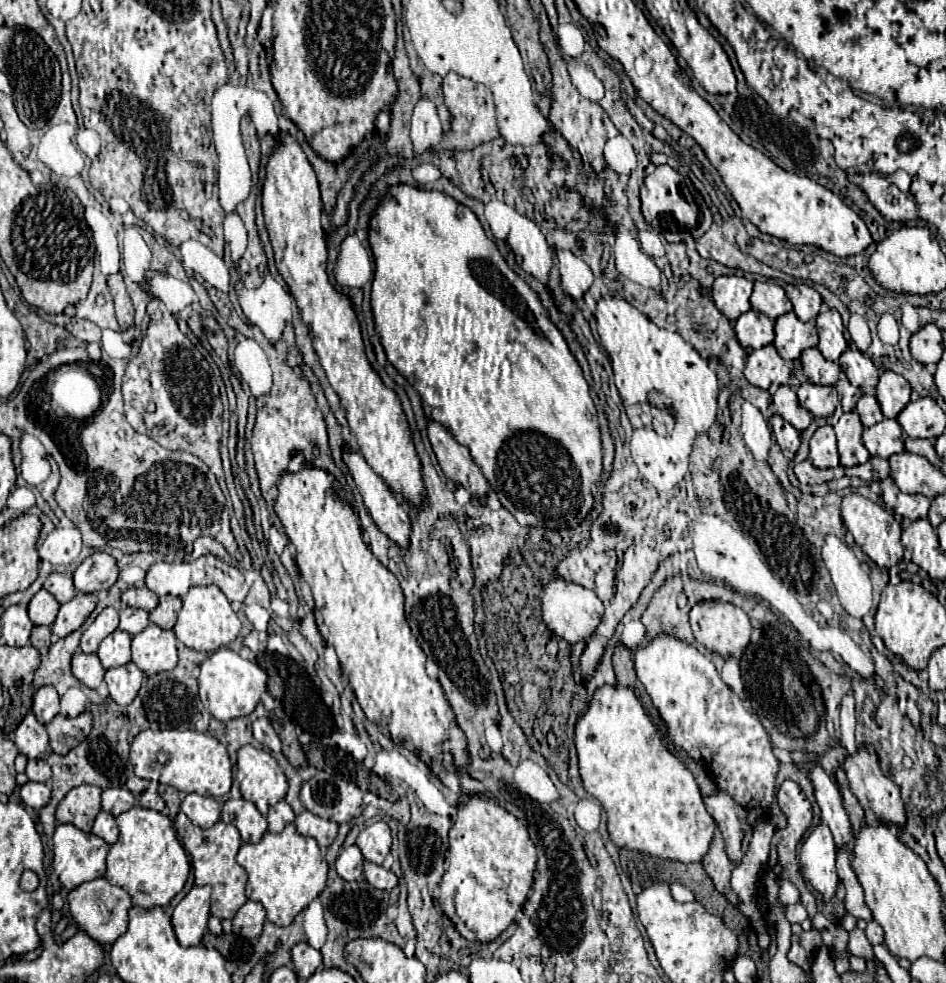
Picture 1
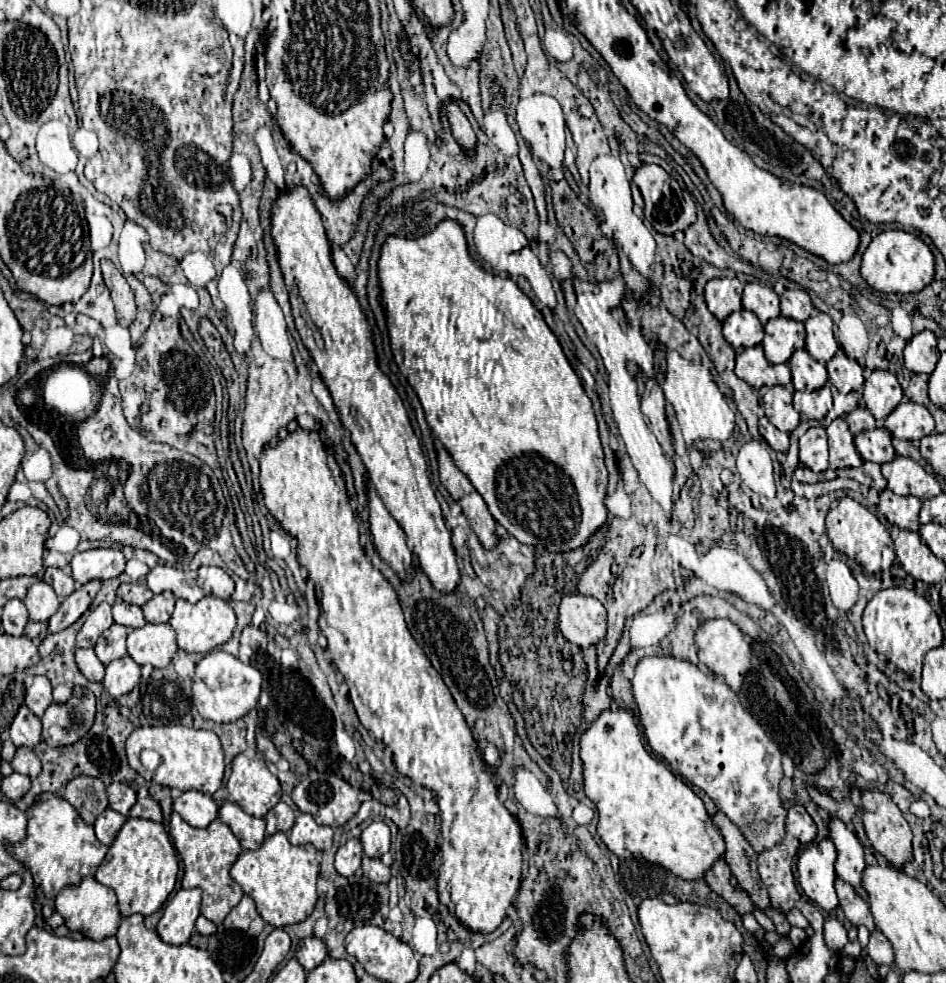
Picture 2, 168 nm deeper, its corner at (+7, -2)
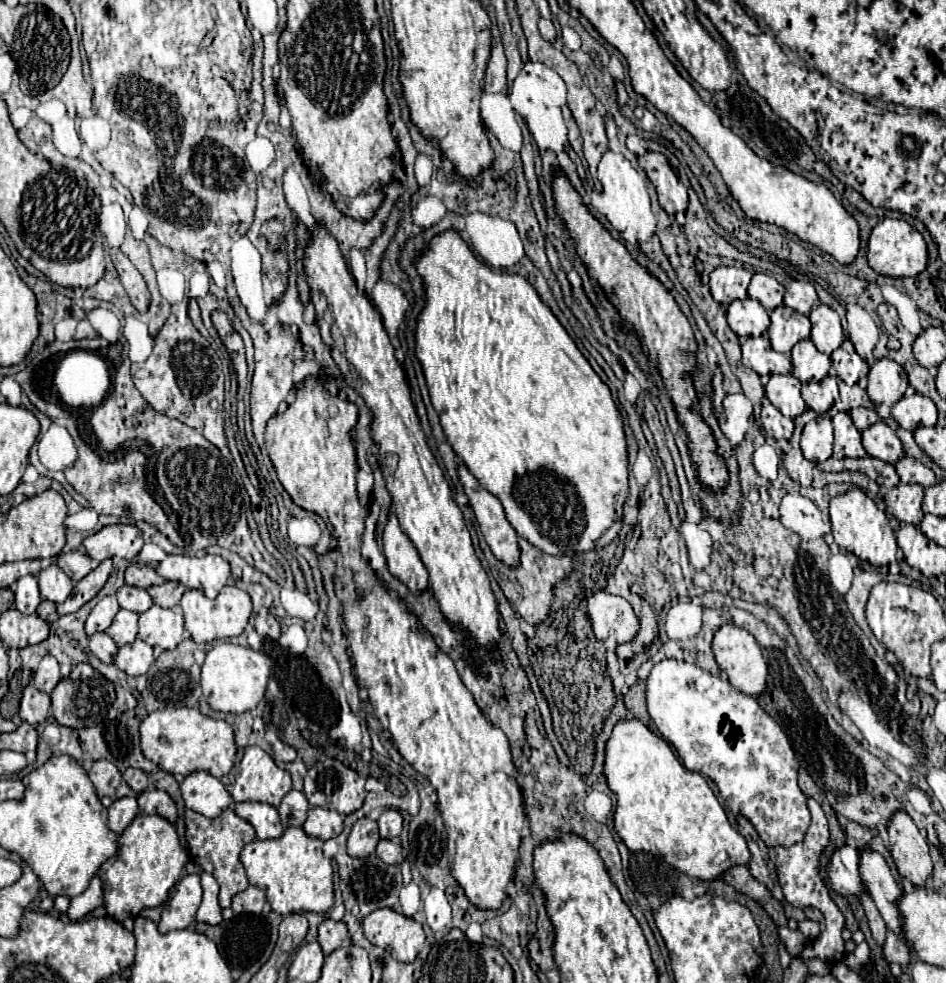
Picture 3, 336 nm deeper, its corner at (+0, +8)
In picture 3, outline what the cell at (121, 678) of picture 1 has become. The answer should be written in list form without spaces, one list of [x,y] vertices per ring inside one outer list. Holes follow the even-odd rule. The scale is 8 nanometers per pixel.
[[[136,639],[134,643],[120,647],[114,663],[128,675],[144,675],[150,669],[150,665],[154,663],[152,647],[146,645],[142,639]]]

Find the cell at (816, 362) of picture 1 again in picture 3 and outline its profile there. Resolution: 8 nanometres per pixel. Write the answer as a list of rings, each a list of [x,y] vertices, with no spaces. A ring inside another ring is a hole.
[[[810,339],[796,343],[792,349],[792,375],[798,377],[802,383],[822,381],[828,375],[830,365],[830,357],[820,353]]]

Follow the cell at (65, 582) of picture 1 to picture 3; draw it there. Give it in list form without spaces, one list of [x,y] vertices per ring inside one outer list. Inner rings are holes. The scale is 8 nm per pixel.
[[[68,551],[58,557],[58,567],[72,579],[80,581],[92,571],[92,559],[84,551]]]

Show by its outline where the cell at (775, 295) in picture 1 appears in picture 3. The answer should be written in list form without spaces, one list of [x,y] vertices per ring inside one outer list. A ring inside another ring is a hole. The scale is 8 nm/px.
[[[756,273],[750,281],[748,287],[748,295],[756,301],[760,301],[764,305],[766,311],[776,309],[778,305],[782,305],[782,297],[784,297],[784,287],[766,273]]]

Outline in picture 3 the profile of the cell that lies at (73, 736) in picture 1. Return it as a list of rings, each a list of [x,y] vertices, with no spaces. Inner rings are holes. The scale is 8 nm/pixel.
[[[78,663],[68,677],[60,679],[60,683],[54,687],[50,697],[52,697],[54,719],[60,725],[66,725],[72,729],[82,729],[92,723],[98,725],[104,721],[110,705],[116,699],[116,691],[114,691],[114,685],[102,673],[98,673],[90,663]]]

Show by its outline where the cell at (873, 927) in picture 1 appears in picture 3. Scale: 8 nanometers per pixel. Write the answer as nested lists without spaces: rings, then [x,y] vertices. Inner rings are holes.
[[[888,931],[886,943],[884,943],[884,957],[888,963],[900,963],[900,965],[908,965],[912,961],[912,955],[906,943],[892,931]]]

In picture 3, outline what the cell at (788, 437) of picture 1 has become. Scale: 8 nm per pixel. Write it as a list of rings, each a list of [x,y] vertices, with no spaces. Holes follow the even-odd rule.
[[[766,397],[762,399],[762,427],[766,431],[768,437],[772,439],[790,439],[792,437],[792,431],[794,431],[794,421],[784,417]]]

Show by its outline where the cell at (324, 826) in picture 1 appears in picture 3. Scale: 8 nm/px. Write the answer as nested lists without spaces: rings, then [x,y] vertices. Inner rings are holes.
[[[310,807],[308,819],[302,827],[310,837],[326,841],[326,839],[334,839],[342,833],[342,823],[344,823],[344,817],[338,811],[322,809],[322,807]]]

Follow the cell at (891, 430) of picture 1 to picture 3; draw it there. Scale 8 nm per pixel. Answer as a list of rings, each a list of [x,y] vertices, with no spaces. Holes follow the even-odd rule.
[[[882,421],[862,431],[862,445],[870,457],[876,457],[890,465],[898,463],[904,457],[904,449],[896,433]]]

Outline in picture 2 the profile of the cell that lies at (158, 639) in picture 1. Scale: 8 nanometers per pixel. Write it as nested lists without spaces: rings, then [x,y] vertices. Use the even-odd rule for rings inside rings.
[[[147,623],[141,629],[129,631],[127,651],[137,665],[151,663],[155,669],[163,669],[171,663],[173,655],[177,653],[175,631],[169,623],[163,625]]]

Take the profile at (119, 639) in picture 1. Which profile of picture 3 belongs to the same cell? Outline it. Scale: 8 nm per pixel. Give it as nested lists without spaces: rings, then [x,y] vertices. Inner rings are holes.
[[[120,609],[112,621],[112,625],[108,627],[110,637],[118,643],[118,645],[126,645],[126,643],[132,643],[138,635],[138,613],[134,611],[126,611],[126,609]]]

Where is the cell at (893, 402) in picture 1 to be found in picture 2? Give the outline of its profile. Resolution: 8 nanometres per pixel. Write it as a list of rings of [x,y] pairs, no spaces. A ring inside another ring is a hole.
[[[883,369],[873,371],[873,375],[863,385],[865,405],[879,423],[885,421],[887,415],[901,403],[901,397],[903,397],[903,389],[897,377]]]

